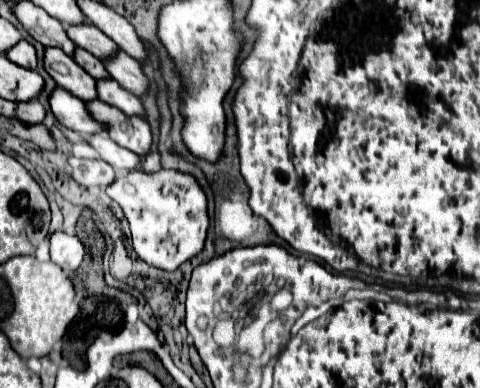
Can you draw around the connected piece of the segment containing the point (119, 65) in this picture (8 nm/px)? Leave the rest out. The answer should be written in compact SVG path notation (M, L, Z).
M123 50L107 60L107 72L113 80L117 80L125 90L129 90L135 96L145 96L149 90L149 78L145 76L141 64L127 56Z

